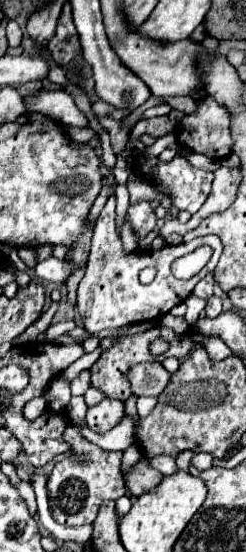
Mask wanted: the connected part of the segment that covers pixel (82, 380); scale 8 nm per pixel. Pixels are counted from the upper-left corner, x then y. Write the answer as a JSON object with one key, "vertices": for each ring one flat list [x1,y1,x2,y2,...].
{"vertices":[[81,371,71,381,71,395,83,395,89,389,89,371]]}

